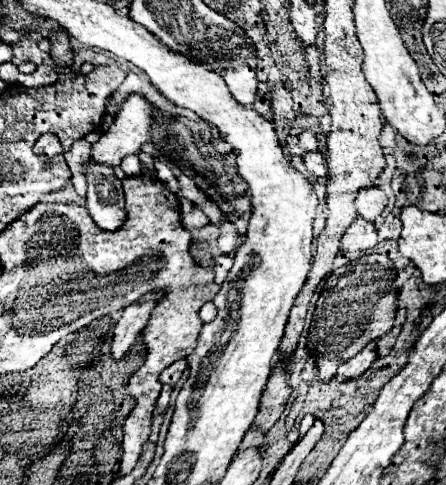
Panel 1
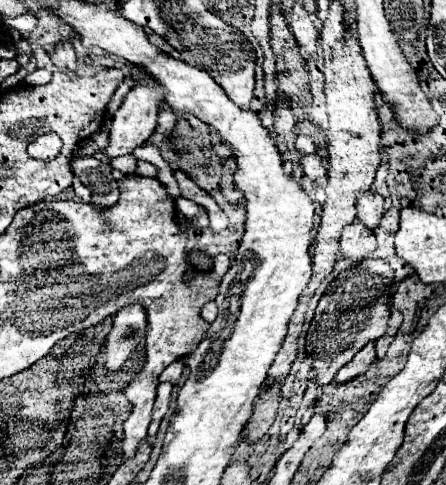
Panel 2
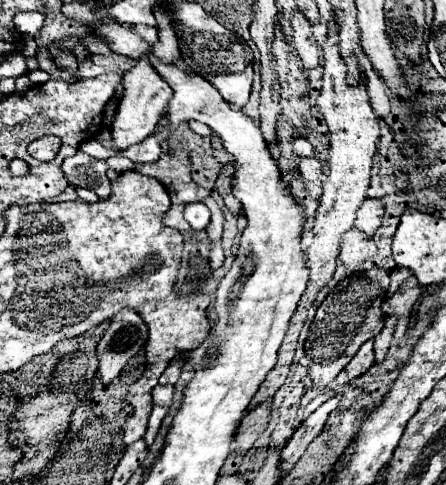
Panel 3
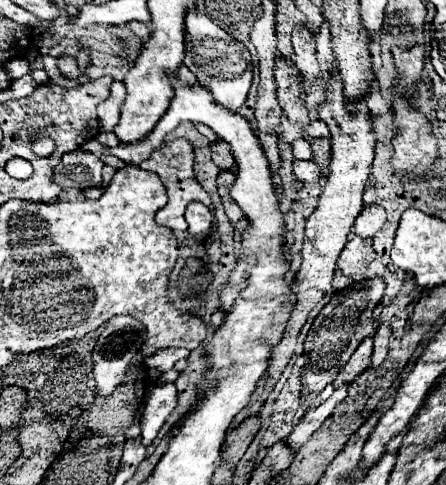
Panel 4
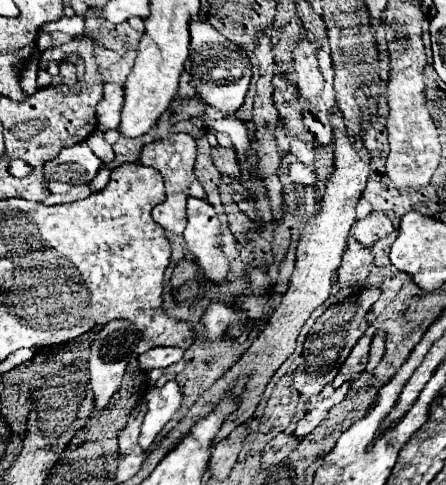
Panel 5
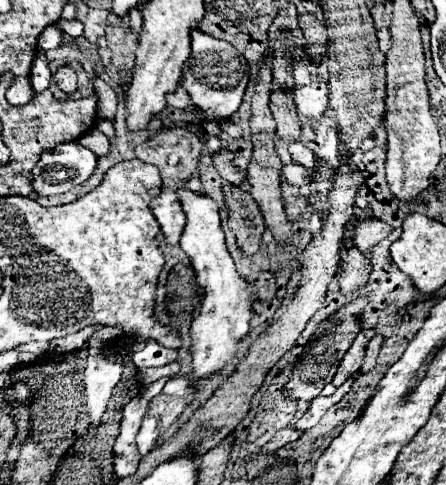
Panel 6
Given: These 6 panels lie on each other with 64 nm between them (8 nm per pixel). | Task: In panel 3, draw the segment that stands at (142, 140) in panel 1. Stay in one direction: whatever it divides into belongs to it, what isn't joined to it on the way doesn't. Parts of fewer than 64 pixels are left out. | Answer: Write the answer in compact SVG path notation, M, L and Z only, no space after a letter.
M142 56L136 62L136 66L124 74L124 88L126 88L124 98L118 102L116 120L110 128L114 138L114 150L124 150L132 144L142 142L146 136L150 136L156 130L158 120L166 112L168 100L172 98L172 88L168 88L164 78L156 72L156 68L152 68L152 62L148 60L148 56Z

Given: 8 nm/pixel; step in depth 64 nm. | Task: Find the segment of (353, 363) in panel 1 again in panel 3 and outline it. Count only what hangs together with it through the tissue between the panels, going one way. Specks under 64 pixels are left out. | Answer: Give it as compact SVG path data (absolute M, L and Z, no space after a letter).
M368 340L368 344L364 344L360 352L356 352L356 356L348 362L348 368L344 368L340 376L336 376L336 384L338 386L348 384L352 378L364 374L372 364L374 364L374 352L372 352L372 340Z

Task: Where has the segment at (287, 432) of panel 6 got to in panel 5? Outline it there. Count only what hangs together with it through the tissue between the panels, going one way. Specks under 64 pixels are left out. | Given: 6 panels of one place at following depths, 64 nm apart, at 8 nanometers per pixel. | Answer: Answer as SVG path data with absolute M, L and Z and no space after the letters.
M280 432L278 436L274 436L266 448L262 450L260 454L260 460L262 460L262 468L268 468L272 464L280 464L286 460L286 456L290 454L290 450L294 450L298 444L298 438L292 436L292 434L286 434L286 432Z

